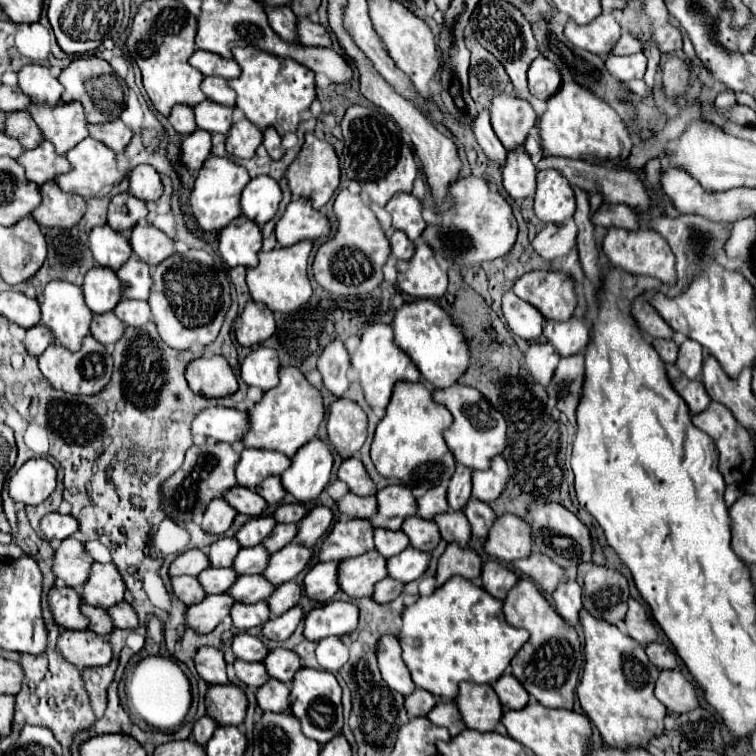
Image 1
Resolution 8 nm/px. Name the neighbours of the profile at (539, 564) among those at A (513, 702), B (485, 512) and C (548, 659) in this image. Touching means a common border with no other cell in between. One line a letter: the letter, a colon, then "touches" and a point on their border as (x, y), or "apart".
A: apart
B: apart
C: touches (534, 583)

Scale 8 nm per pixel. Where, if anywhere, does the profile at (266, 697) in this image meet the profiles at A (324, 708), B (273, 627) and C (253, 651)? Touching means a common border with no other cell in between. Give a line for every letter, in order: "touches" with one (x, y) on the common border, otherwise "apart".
A: touches (288, 698)
B: apart
C: apart

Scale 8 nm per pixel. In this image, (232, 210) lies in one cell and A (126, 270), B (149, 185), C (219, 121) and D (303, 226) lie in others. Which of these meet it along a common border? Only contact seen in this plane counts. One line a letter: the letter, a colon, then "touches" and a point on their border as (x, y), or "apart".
A: apart
B: apart
C: apart
D: apart

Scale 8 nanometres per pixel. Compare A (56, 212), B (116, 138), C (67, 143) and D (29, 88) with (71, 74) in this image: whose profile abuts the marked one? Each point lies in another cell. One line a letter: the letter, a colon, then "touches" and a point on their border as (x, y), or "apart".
A: apart
B: touches (103, 122)
C: touches (81, 106)
D: touches (62, 87)

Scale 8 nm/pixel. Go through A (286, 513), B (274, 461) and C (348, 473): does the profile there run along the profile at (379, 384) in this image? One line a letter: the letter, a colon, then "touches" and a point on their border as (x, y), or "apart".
A: apart
B: apart
C: apart

